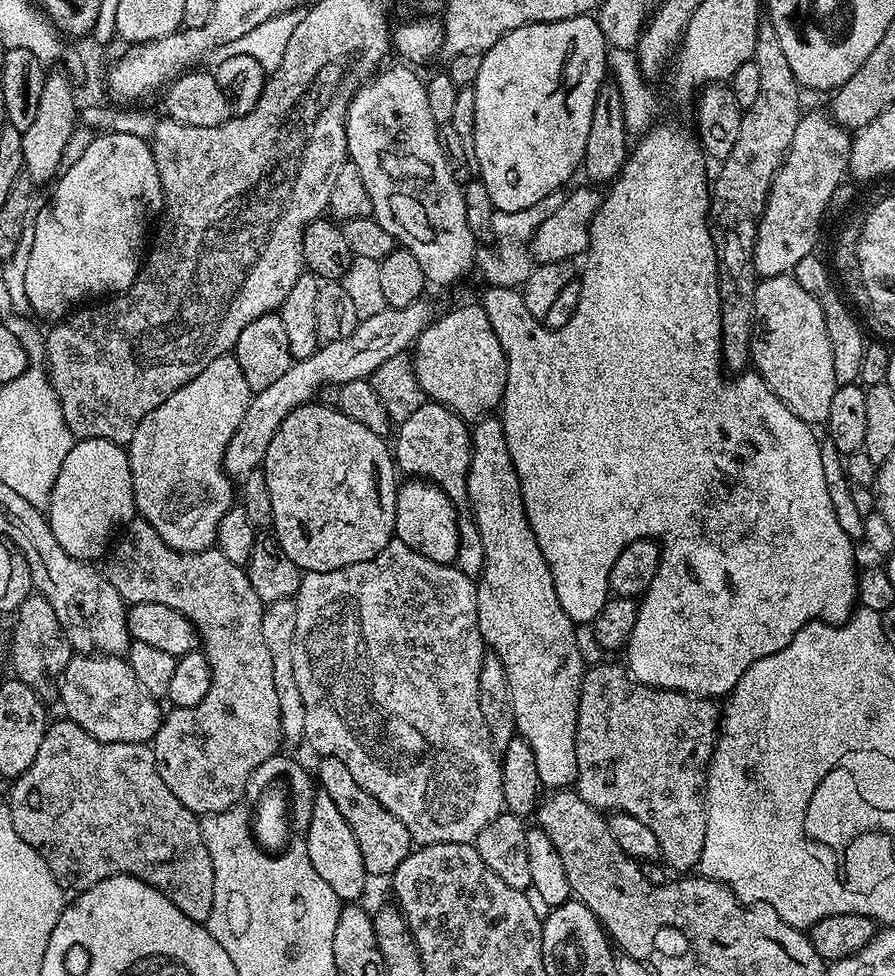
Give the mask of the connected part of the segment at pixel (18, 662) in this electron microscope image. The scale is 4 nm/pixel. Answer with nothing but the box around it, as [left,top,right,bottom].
[11,594,74,702]

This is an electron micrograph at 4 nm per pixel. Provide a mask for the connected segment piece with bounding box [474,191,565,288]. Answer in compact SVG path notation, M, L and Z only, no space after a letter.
M563 191L551 192L536 202L532 207L526 207L518 211L498 211L493 215L494 226L492 227L493 242L490 245L477 247L474 261L477 273L484 278L484 284L497 288L521 287L526 278L532 272L534 262L531 258L531 240L536 234L538 226L546 222L555 210L558 210L564 201Z

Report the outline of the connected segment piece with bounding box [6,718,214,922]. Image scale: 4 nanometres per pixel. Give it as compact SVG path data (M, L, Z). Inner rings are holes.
M60 718L57 724L56 721L49 723L46 734L42 738L42 746L38 746L38 755L35 756L34 762L30 762L30 766L25 772L15 777L11 784L12 793L8 796L6 807L14 822L14 830L18 830L18 838L22 838L22 842L26 842L30 846L34 846L34 850L38 850L38 854L50 866L50 870L57 882L60 883L61 888L65 890L73 888L73 893L79 894L111 876L133 876L154 886L162 894L166 894L166 898L170 898L170 902L174 902L174 906L178 906L178 910L182 910L182 914L186 914L186 918L194 918L201 922L208 921L210 910L214 906L214 862L210 858L210 850L206 850L206 842L200 829L201 817L186 810L186 806L182 806L182 802L178 802L178 798L174 798L174 794L170 794L166 782L162 782L162 774L158 774L156 759L148 744L102 742L98 738L86 734L86 730L82 730L82 726L78 726L72 720Z

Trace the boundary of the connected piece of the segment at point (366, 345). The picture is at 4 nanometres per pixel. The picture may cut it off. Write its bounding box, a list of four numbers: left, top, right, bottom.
[224,298,434,482]

